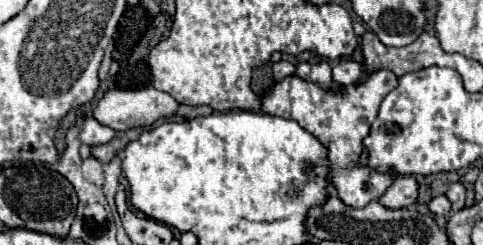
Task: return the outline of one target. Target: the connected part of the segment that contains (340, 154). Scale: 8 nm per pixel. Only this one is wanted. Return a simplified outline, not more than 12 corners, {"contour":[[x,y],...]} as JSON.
{"contour":[[392,71],[322,91],[296,75],[262,111],[298,121],[326,149],[344,205],[378,201],[394,175],[358,167]]}

